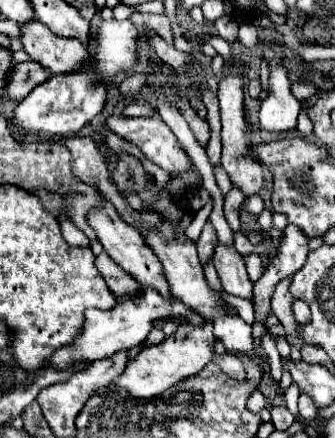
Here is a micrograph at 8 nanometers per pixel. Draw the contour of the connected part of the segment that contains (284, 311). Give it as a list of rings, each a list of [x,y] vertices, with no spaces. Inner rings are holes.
[[[288,277],[288,279],[280,281],[280,285],[276,287],[274,297],[272,297],[272,313],[274,313],[274,315],[280,319],[280,323],[284,325],[284,329],[286,329],[286,337],[292,339],[294,345],[296,345],[298,349],[302,349],[304,343],[302,343],[300,337],[296,335],[296,333],[298,333],[298,321],[294,319],[292,309],[290,309],[290,303],[292,303],[292,295],[288,293],[290,281],[292,281],[292,279]]]

